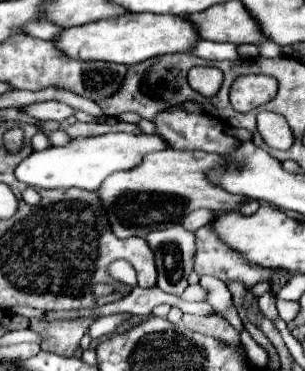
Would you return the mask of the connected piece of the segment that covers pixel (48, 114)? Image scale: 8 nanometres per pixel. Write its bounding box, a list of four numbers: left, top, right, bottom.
[19,101,77,121]

